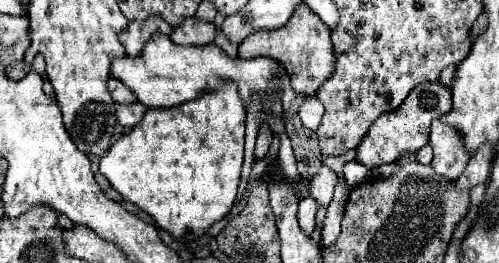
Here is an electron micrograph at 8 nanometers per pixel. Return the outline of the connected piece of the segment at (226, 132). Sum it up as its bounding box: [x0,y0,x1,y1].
[100,82,246,238]

